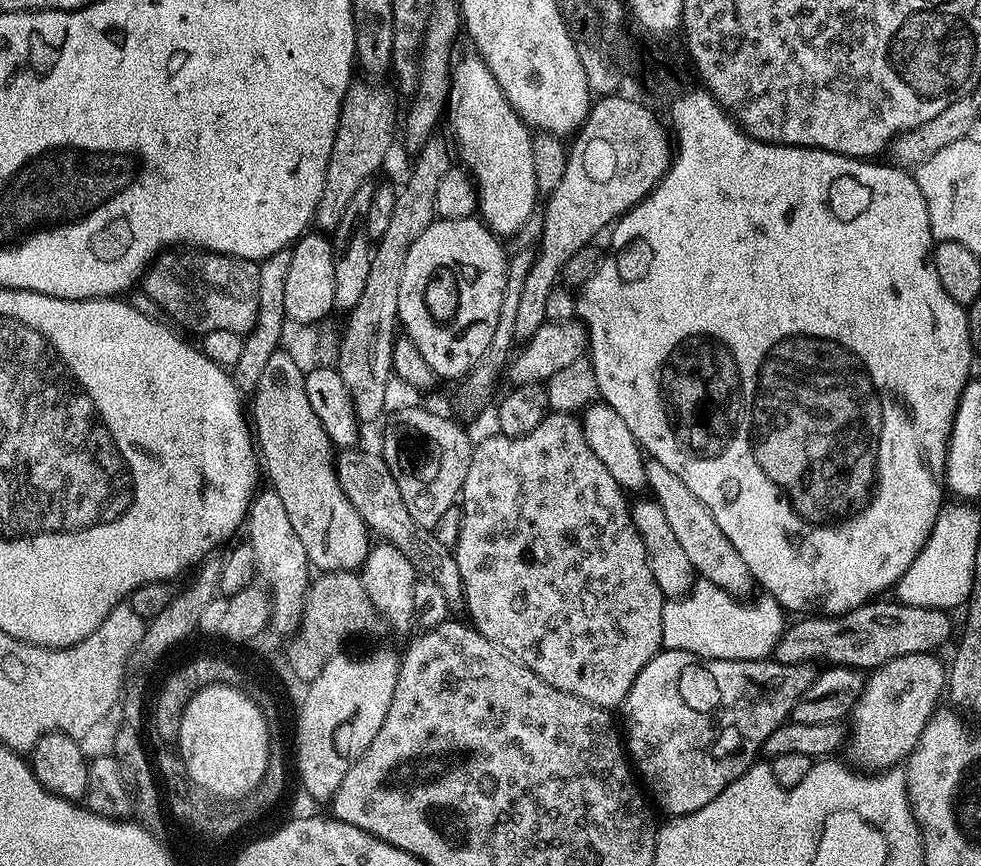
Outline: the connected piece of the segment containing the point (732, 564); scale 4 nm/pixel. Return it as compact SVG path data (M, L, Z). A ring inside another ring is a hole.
M648 458L645 459L644 469L646 470L646 488L647 491L662 506L662 514L666 514L666 522L676 537L678 537L678 546L682 546L682 551L686 553L686 558L694 566L697 575L704 580L716 584L718 587L733 594L743 594L754 588L754 581L746 562L742 562L742 554L734 550L730 538L722 534L718 522L714 522L714 514L694 493L686 487L686 482L678 478L662 462Z

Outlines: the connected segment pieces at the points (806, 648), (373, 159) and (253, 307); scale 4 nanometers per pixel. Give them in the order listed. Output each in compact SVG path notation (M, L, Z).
M880 598L858 606L854 610L844 612L841 616L825 616L812 614L800 618L797 624L789 623L781 637L778 638L774 658L779 664L806 664L813 658L817 661L828 660L829 665L843 666L857 670L881 668L890 658L898 658L902 654L918 654L919 652L936 652L952 636L952 620L942 608L923 608L922 606L906 605L895 599Z
M353 82L342 102L334 150L330 154L330 166L326 166L326 186L316 207L315 227L328 234L335 233L342 222L342 214L346 214L346 206L350 206L354 190L358 190L362 182L372 180L375 172L383 166L392 148L392 135L398 132L398 112L396 116L396 104L391 94L379 88L376 85L379 83L364 83L368 84Z
M172 246L148 265L142 277L142 291L155 307L157 304L162 311L169 312L181 324L181 329L189 328L195 334L210 330L234 330L247 334L256 325L259 273L259 263L254 260L241 260L239 256L229 256L226 252L210 252L195 246Z

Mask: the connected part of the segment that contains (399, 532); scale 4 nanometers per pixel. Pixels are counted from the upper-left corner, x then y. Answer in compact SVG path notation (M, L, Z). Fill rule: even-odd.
M363 446L341 448L335 453L334 463L338 482L346 498L350 498L350 506L358 510L365 526L375 535L377 532L380 535L377 537L383 541L402 550L410 558L417 573L433 579L442 588L449 605L459 605L464 599L464 587L458 574L458 562L453 549L442 546L431 527L414 522L414 518L410 518L406 502L402 502L402 490L398 490L398 482L394 482L394 474L390 474L390 466L386 466L383 455L379 451L367 452Z

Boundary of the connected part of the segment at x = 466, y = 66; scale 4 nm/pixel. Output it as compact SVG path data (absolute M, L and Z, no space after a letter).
M478 54L471 55L464 56L461 60L459 57L452 66L446 105L448 132L452 135L451 143L454 145L455 155L456 152L460 155L459 163L474 181L479 219L497 236L507 238L514 235L531 218L532 211L536 208L538 189L534 174L533 133L524 119L516 113L514 106L510 106L506 94L502 94L502 86L498 86L498 78L490 74L486 62Z

